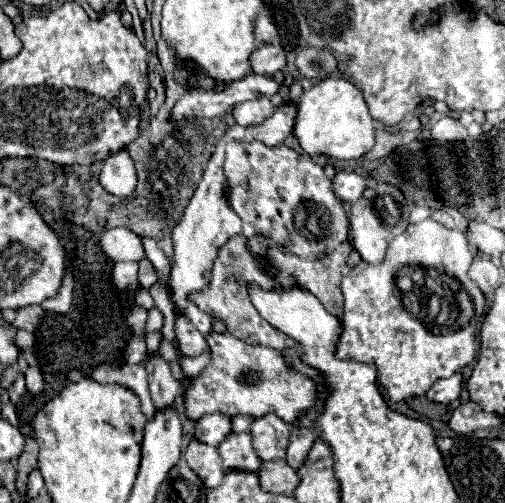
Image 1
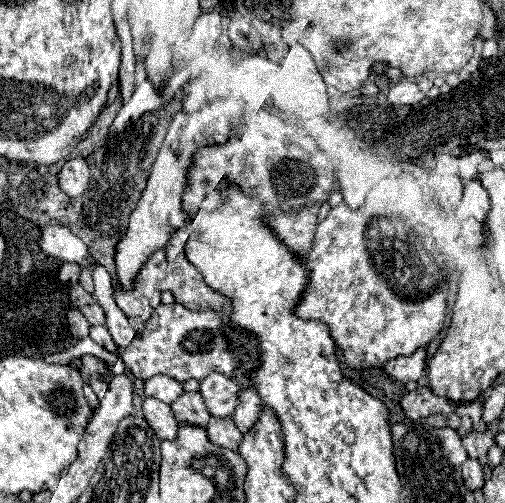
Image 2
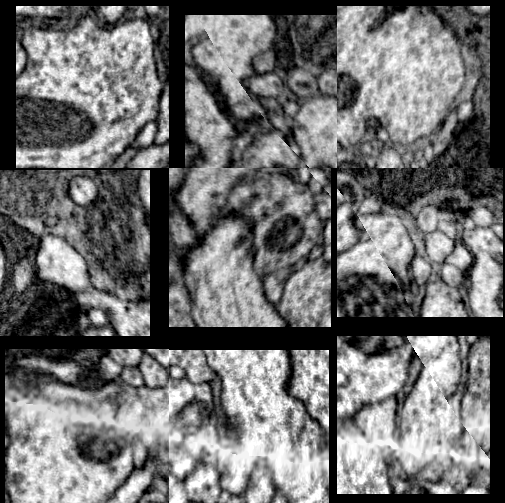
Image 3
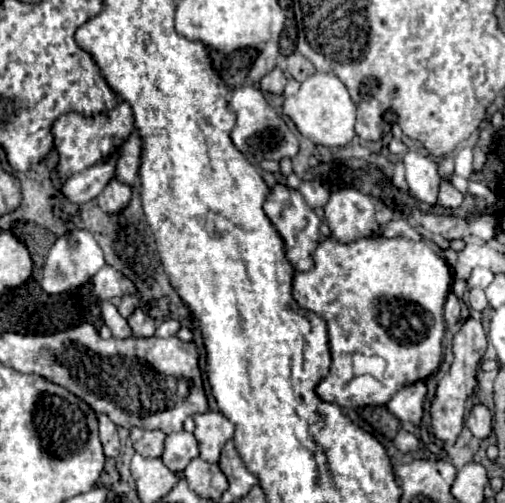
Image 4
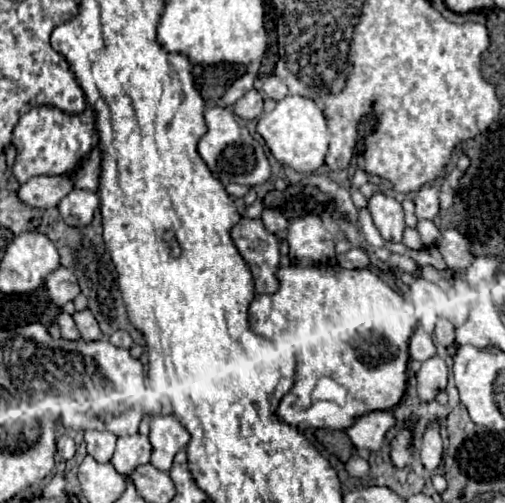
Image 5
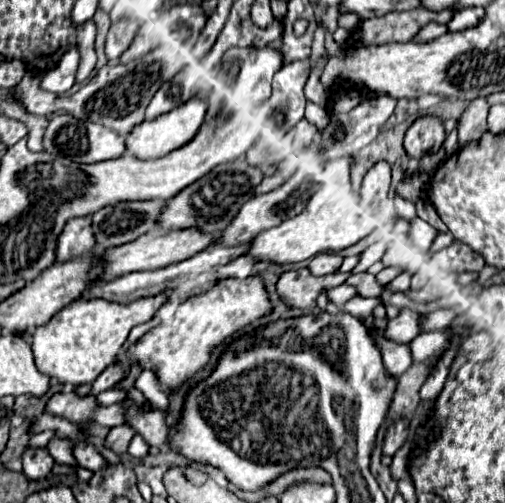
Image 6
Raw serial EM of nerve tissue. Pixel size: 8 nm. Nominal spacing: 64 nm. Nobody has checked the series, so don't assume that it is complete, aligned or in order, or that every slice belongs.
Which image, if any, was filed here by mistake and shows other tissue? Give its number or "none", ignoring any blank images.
6

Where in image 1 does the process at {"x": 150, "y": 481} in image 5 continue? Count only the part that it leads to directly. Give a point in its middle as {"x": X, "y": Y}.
{"x": 276, "y": 477}

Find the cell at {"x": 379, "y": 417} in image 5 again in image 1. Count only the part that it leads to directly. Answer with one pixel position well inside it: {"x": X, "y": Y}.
{"x": 446, "y": 391}

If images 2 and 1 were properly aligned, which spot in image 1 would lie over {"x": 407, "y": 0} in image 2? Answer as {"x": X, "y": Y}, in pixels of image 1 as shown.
{"x": 450, "y": 39}

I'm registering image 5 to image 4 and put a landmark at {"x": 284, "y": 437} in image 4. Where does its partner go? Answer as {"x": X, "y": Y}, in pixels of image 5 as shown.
{"x": 237, "y": 453}

